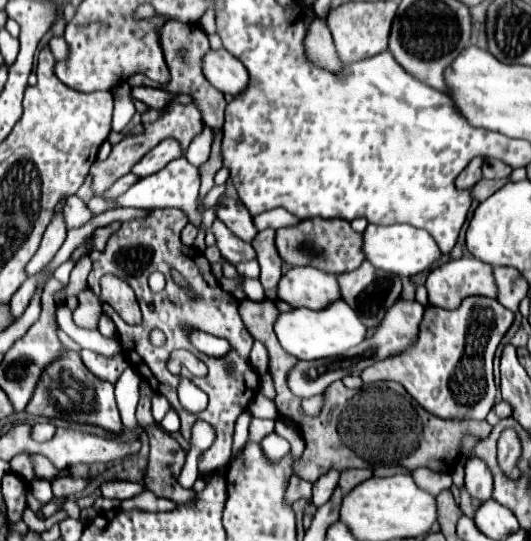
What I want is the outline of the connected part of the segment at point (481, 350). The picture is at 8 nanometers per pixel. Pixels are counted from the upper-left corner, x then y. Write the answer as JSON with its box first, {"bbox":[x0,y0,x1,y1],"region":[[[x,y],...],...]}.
{"bbox":[361,296,513,420],"region":[[[469,296],[457,310],[427,306],[415,346],[361,372],[365,384],[373,380],[397,380],[431,414],[439,418],[485,420],[495,404],[493,356],[513,324],[513,312],[487,296]]]}

